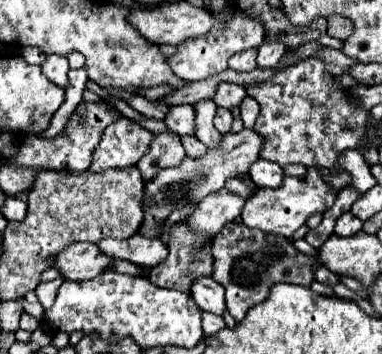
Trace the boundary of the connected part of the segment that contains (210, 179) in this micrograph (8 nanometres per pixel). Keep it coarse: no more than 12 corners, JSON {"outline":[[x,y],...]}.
{"outline":[[253,129],[223,135],[145,187],[139,235],[159,237],[171,211],[199,203],[259,159]]}

